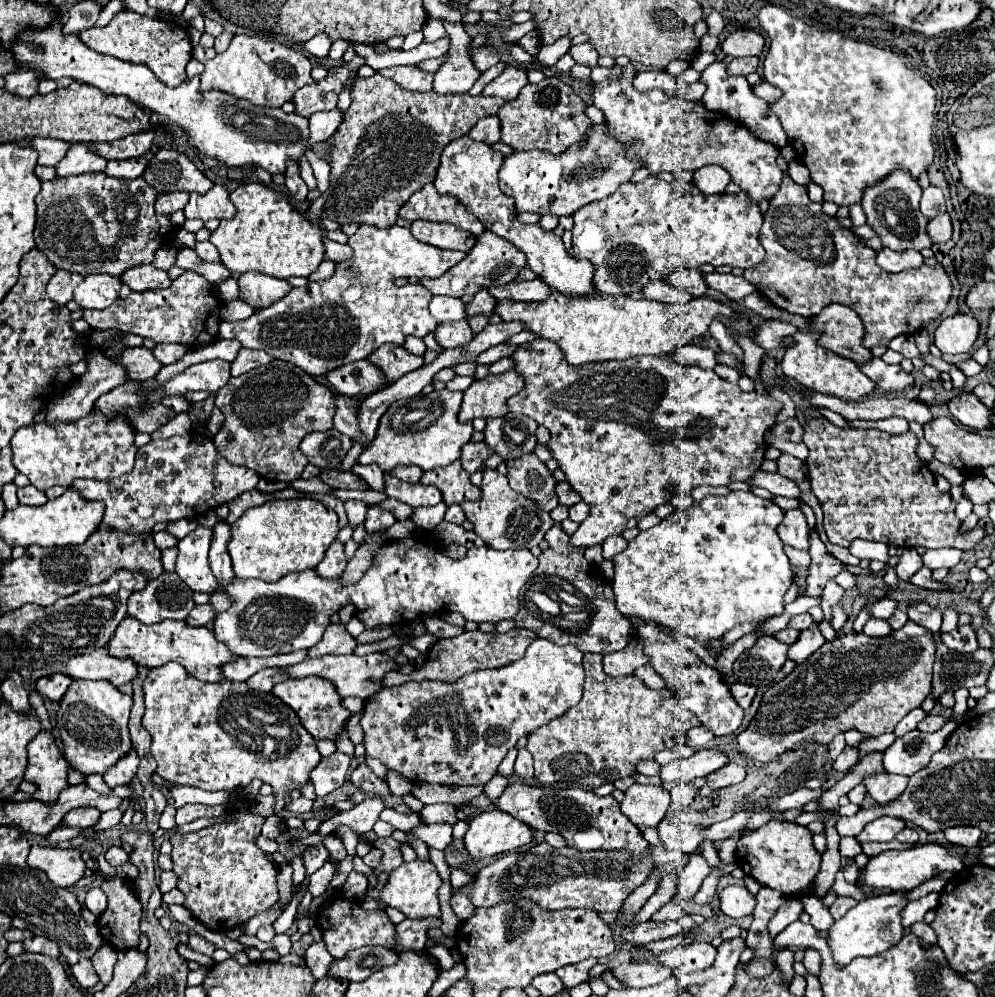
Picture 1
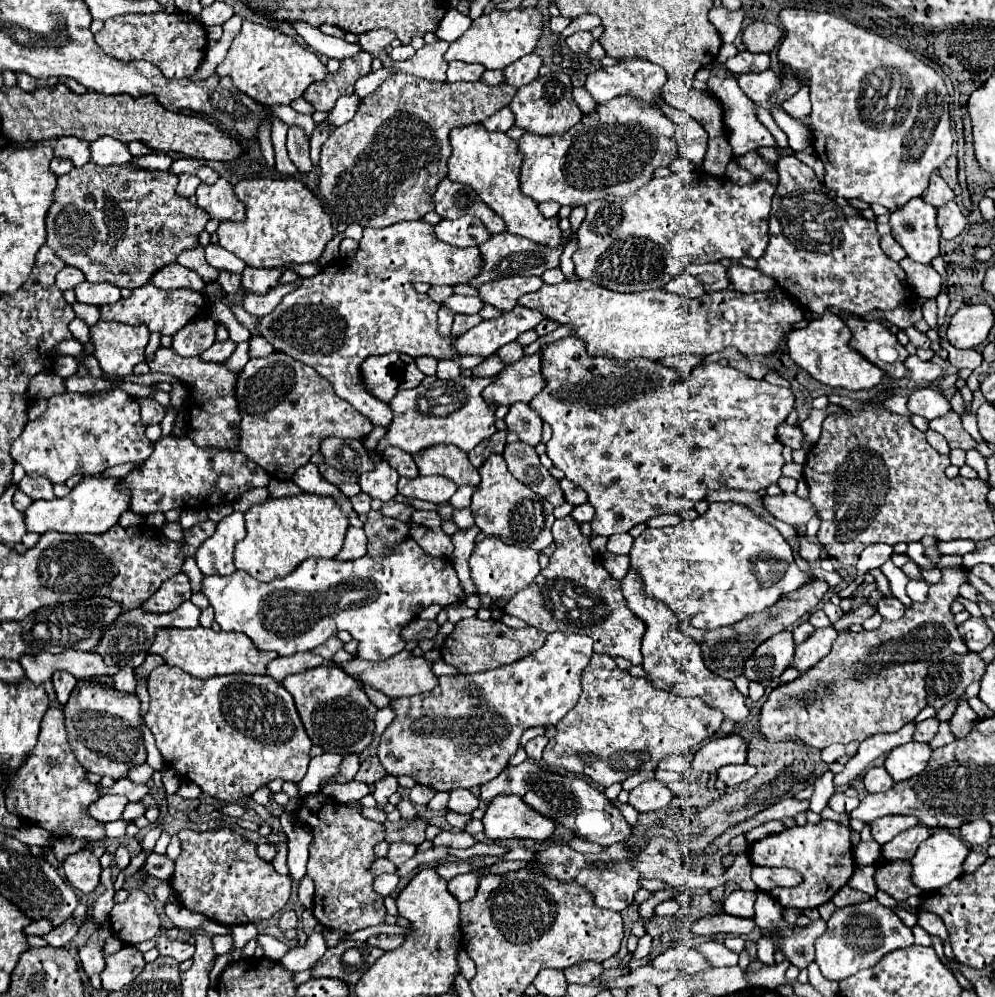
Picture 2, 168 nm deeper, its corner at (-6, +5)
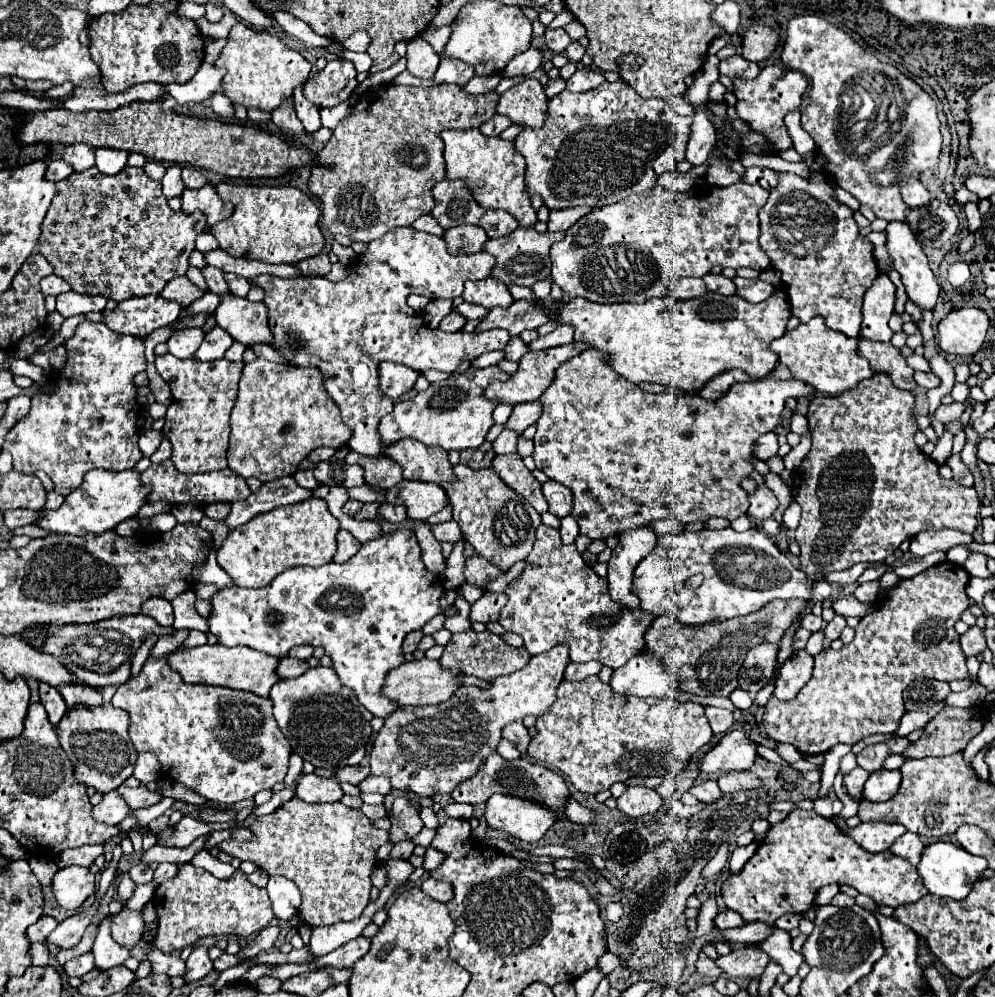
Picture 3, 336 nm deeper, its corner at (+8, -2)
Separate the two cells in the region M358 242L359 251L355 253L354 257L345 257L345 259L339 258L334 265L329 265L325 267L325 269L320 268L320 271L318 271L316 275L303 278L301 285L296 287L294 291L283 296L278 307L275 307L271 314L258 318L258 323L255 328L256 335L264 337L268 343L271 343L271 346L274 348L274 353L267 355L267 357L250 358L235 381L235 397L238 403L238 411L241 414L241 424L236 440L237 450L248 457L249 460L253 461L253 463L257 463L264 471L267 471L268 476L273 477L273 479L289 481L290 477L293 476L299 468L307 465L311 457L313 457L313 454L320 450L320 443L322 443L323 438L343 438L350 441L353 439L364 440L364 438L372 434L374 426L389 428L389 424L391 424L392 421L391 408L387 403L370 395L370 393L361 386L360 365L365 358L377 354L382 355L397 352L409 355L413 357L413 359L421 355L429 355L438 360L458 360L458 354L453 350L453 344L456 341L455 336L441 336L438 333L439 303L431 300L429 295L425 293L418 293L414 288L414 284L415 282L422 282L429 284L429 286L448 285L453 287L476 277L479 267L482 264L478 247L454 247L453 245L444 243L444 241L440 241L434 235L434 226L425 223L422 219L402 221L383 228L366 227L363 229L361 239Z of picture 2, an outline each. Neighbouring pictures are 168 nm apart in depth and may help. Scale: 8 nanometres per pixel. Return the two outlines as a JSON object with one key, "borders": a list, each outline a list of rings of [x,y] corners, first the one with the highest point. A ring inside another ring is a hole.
{"borders":[[[[422,219],[402,221],[383,228],[366,227],[358,242],[359,251],[354,257],[339,258],[334,265],[320,268],[316,275],[303,278],[301,285],[283,296],[271,314],[258,318],[255,332],[271,343],[274,351],[286,353],[292,359],[313,367],[331,383],[335,394],[369,418],[373,426],[389,428],[391,408],[361,386],[361,363],[367,357],[391,352],[403,353],[413,359],[429,355],[438,360],[458,360],[458,354],[453,350],[455,336],[441,336],[438,333],[439,303],[425,293],[418,293],[414,284],[422,282],[429,286],[450,287],[463,284],[478,275],[481,256],[478,247],[454,247],[440,241],[434,235],[434,226]]],[[[274,351],[267,357],[250,358],[235,381],[235,397],[241,424],[236,440],[237,450],[257,463],[268,476],[279,481],[289,481],[301,467],[310,462],[315,452],[320,450],[323,438],[343,438],[364,440],[373,432],[373,423],[351,403],[335,394],[333,386],[319,375],[313,367],[292,359],[286,353]]]]}

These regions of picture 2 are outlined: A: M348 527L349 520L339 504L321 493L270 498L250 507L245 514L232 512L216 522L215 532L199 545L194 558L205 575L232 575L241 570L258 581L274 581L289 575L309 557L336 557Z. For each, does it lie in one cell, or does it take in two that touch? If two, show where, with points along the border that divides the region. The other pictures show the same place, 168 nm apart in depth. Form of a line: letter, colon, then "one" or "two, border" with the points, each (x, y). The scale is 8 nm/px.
A: two, border (244, 514), (245, 536), (233, 549), (233, 564), (236, 569)

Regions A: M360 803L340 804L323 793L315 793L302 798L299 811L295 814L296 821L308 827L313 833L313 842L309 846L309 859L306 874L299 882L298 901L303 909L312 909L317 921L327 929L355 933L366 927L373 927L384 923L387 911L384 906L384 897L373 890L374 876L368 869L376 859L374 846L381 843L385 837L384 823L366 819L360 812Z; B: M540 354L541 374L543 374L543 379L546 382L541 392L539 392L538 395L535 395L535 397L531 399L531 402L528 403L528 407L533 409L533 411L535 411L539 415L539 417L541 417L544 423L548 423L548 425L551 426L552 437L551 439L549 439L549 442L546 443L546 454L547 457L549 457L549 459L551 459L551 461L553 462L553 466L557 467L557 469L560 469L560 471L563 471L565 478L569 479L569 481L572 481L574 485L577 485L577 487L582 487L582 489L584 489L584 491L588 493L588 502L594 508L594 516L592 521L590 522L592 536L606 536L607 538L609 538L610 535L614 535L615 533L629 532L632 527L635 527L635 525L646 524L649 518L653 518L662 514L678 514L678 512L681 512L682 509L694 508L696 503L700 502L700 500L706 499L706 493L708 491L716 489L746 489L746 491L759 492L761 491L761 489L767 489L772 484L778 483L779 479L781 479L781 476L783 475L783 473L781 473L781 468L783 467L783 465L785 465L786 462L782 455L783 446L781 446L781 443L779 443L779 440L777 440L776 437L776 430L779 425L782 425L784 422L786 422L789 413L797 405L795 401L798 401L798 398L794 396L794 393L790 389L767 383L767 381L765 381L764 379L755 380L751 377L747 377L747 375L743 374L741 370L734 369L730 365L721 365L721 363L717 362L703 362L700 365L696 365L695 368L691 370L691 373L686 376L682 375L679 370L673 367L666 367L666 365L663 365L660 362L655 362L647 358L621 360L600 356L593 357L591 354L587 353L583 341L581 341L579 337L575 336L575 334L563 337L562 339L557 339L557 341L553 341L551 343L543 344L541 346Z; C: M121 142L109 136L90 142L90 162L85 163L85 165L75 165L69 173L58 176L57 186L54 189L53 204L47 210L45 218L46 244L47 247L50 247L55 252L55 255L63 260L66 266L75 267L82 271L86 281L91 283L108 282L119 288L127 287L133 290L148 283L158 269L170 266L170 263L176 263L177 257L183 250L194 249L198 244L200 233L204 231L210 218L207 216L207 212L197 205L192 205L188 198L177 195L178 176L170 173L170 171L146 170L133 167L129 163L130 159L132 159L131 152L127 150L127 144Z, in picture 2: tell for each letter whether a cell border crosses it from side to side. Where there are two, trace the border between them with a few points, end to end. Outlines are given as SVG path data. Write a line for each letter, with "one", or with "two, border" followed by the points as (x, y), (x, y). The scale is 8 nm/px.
A: two, border (306, 873), (314, 883), (312, 908)
B: one
C: two, border (90, 162), (99, 165), (128, 162)

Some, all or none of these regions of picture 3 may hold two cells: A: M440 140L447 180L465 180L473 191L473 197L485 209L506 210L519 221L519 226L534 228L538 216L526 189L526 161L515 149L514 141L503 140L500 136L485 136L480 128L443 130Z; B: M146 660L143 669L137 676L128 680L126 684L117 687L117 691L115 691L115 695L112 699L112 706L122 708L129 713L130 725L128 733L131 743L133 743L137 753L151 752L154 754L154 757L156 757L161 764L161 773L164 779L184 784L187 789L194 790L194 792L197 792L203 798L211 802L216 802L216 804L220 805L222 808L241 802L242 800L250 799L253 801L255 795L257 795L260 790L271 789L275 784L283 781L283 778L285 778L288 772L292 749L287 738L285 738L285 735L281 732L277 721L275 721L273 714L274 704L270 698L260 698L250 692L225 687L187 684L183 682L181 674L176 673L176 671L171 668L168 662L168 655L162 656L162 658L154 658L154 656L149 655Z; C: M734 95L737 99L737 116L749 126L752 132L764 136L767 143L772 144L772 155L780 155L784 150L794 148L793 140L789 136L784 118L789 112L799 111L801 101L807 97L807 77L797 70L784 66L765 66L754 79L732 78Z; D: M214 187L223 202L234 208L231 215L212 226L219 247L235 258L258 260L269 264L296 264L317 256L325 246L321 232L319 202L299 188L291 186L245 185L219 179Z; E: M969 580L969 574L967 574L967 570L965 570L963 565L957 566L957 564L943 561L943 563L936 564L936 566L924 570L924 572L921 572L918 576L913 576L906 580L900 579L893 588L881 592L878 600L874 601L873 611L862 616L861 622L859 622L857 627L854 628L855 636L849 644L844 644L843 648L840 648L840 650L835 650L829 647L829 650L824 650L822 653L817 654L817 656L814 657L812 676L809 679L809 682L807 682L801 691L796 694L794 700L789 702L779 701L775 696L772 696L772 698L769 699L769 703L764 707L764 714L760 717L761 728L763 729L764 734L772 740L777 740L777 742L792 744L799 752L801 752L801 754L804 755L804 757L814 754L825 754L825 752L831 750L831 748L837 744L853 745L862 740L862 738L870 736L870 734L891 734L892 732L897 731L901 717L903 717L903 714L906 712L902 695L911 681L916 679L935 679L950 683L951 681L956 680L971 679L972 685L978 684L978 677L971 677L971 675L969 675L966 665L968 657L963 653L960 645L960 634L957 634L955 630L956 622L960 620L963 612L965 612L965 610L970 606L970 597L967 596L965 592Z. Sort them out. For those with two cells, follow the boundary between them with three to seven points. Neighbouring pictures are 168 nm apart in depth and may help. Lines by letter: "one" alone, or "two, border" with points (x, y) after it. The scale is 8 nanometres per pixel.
A: one
B: one
C: one
D: one
E: one

